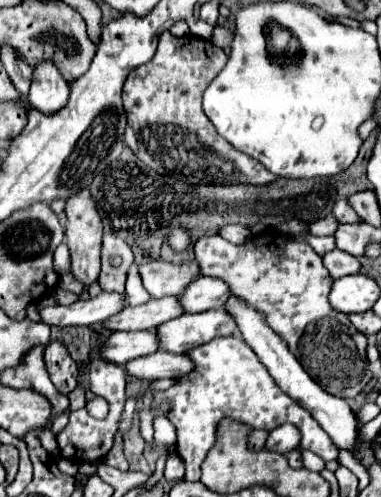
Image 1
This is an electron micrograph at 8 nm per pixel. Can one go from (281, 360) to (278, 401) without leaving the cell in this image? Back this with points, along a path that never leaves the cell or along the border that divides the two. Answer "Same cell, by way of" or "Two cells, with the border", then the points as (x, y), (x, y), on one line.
Two cells, with the border (241, 335), (246, 344), (254, 350), (259, 361), (266, 366), (276, 384), (290, 398), (296, 400), (302, 408), (305, 408), (312, 414), (339, 449)

